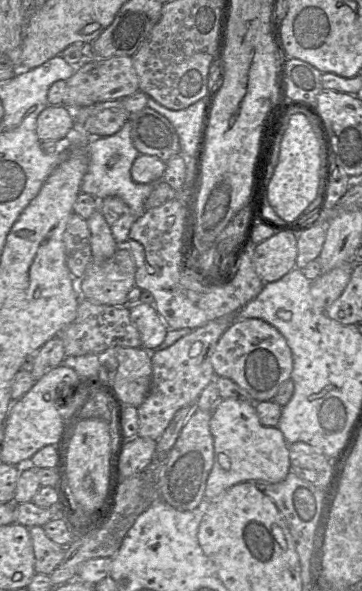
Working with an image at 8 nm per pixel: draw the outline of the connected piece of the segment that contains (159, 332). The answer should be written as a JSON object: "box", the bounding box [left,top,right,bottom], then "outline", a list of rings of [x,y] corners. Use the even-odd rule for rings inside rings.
{"box":[129,304,168,352],"outline":[[[137,304],[129,310],[130,319],[140,334],[141,347],[149,352],[155,352],[168,331],[161,316],[155,308],[147,304]]]}

